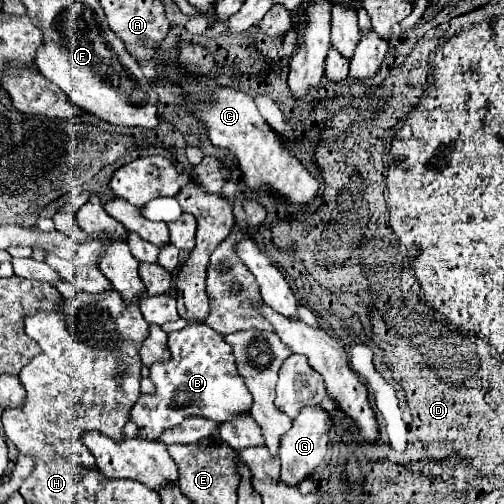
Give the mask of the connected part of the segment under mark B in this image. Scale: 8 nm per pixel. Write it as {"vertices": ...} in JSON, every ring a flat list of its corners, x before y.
{"vertices":[[189,324,181,332,171,332,169,334,169,350,173,358,169,362,155,362,151,366,151,380,157,386,157,392,153,396,141,396,139,402,131,410,131,422,139,426,139,436,145,440,157,440,165,430,177,426,183,418,189,416,201,416,207,420,213,420,217,424,229,422,241,414,249,414,249,408,253,404,249,390,245,388,245,382,241,380,237,366,235,366,235,356,233,348,225,342,225,338,213,328,205,324]]}

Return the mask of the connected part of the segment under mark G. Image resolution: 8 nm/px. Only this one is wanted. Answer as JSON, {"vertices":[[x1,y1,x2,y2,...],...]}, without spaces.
{"vertices":[[305,406,299,416,293,422,293,428,281,438,281,482,289,486,301,484,307,476,315,472,315,468,325,460,327,454,327,444,329,444,329,424,327,424,329,414,321,406]]}

